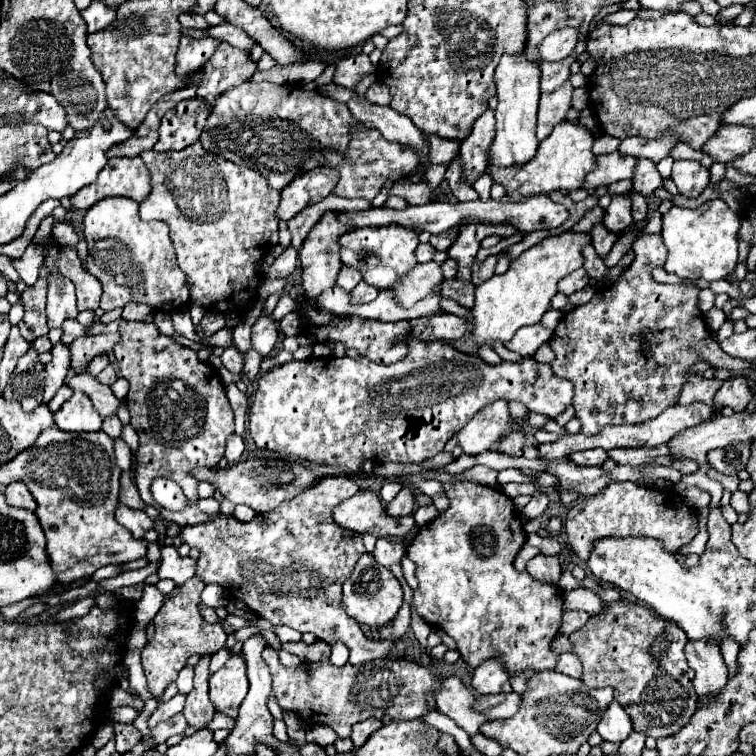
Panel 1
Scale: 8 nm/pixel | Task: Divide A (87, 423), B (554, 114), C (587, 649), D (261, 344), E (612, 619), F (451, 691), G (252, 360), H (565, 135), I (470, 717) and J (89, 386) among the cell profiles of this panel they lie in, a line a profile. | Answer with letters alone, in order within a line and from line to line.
A
B
C E
D
F I
G
H
J

